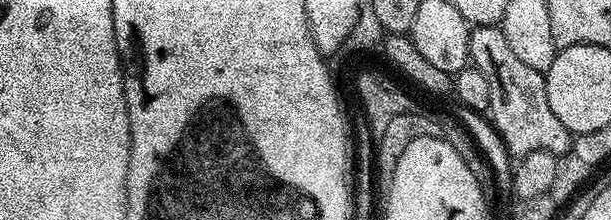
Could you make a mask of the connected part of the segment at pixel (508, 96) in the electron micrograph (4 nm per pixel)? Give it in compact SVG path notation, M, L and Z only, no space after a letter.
M498 25L476 26L469 36L470 65L476 66L489 80L491 109L489 121L500 134L512 159L529 156L529 152L549 152L556 156L570 151L573 135L553 116L549 108L547 79L537 68L529 68L514 54L505 40L505 32Z

